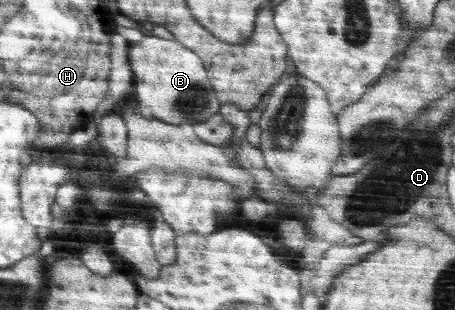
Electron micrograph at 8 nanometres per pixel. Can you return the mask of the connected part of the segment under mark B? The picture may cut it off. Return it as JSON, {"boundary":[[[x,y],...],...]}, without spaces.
{"boundary":[[[151,35],[134,43],[130,60],[136,78],[136,96],[145,111],[173,125],[203,123],[220,113],[223,103],[208,78],[204,61],[178,40]]]}

